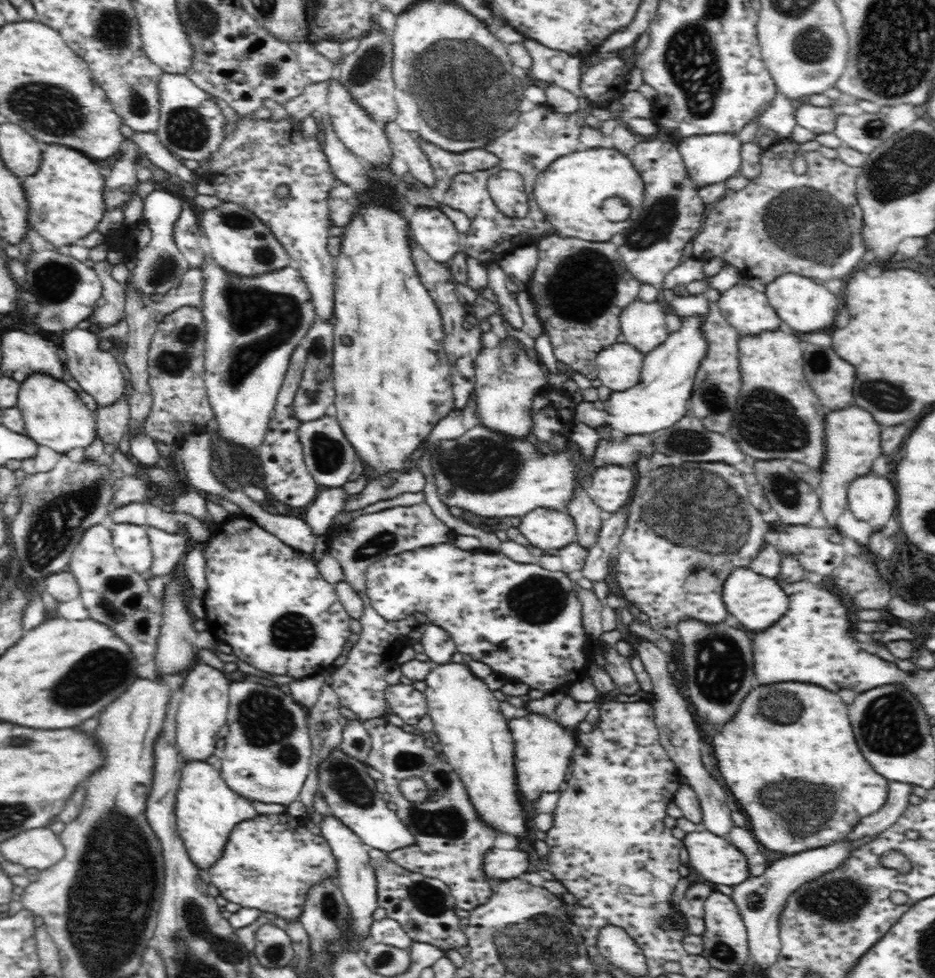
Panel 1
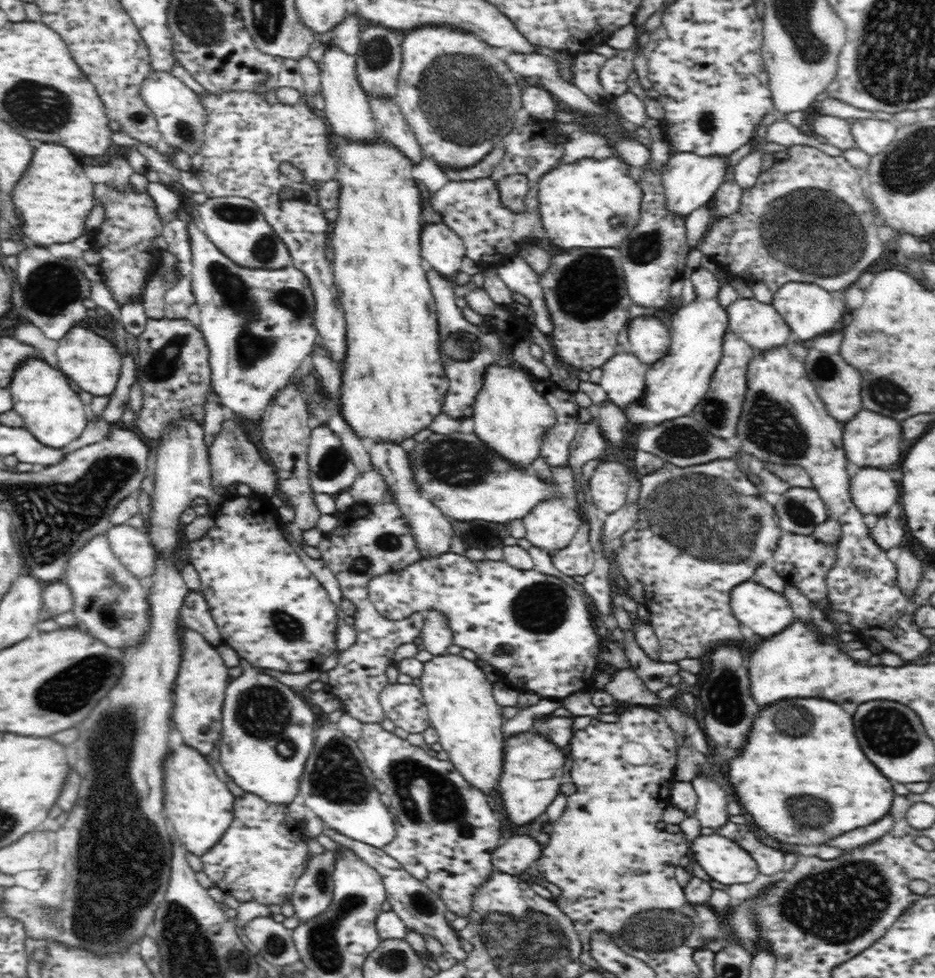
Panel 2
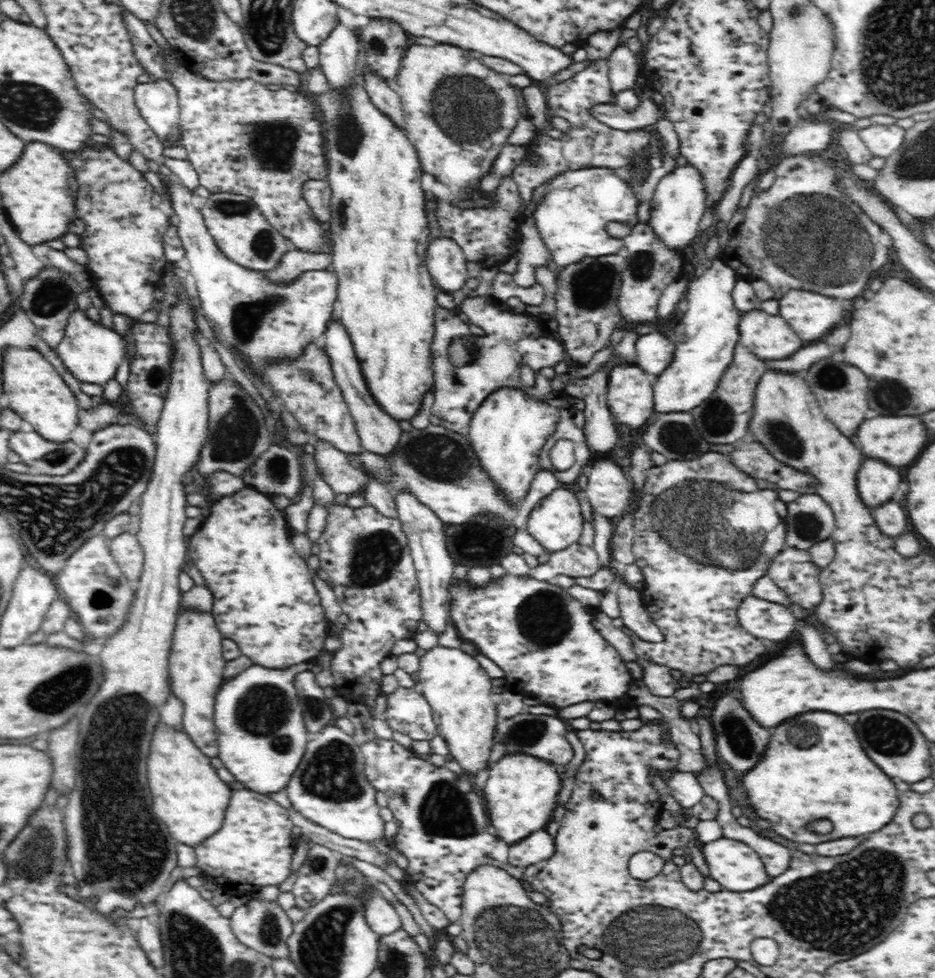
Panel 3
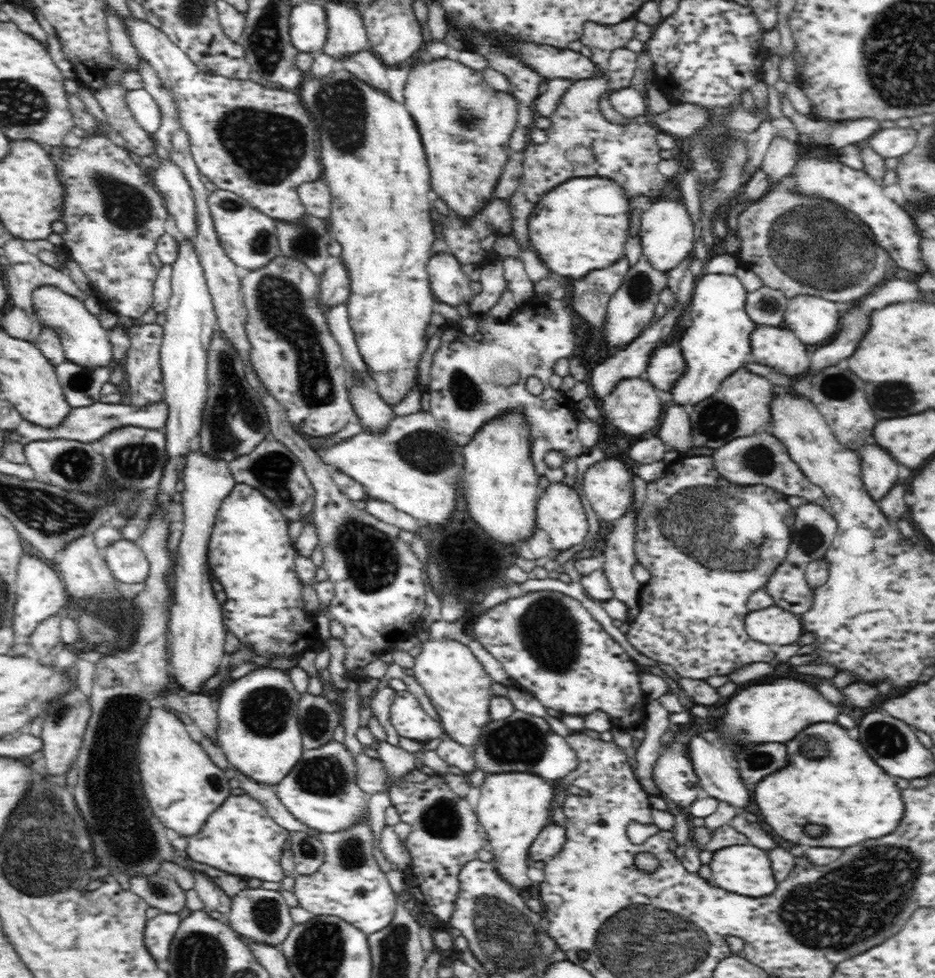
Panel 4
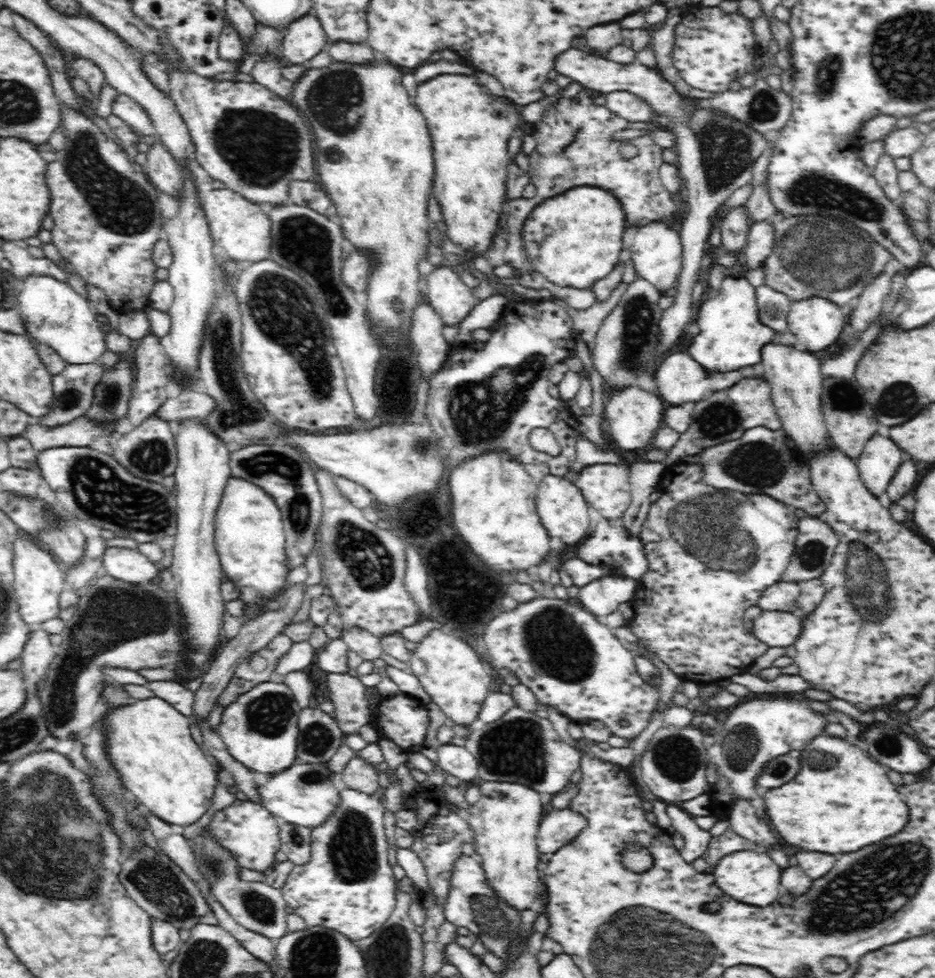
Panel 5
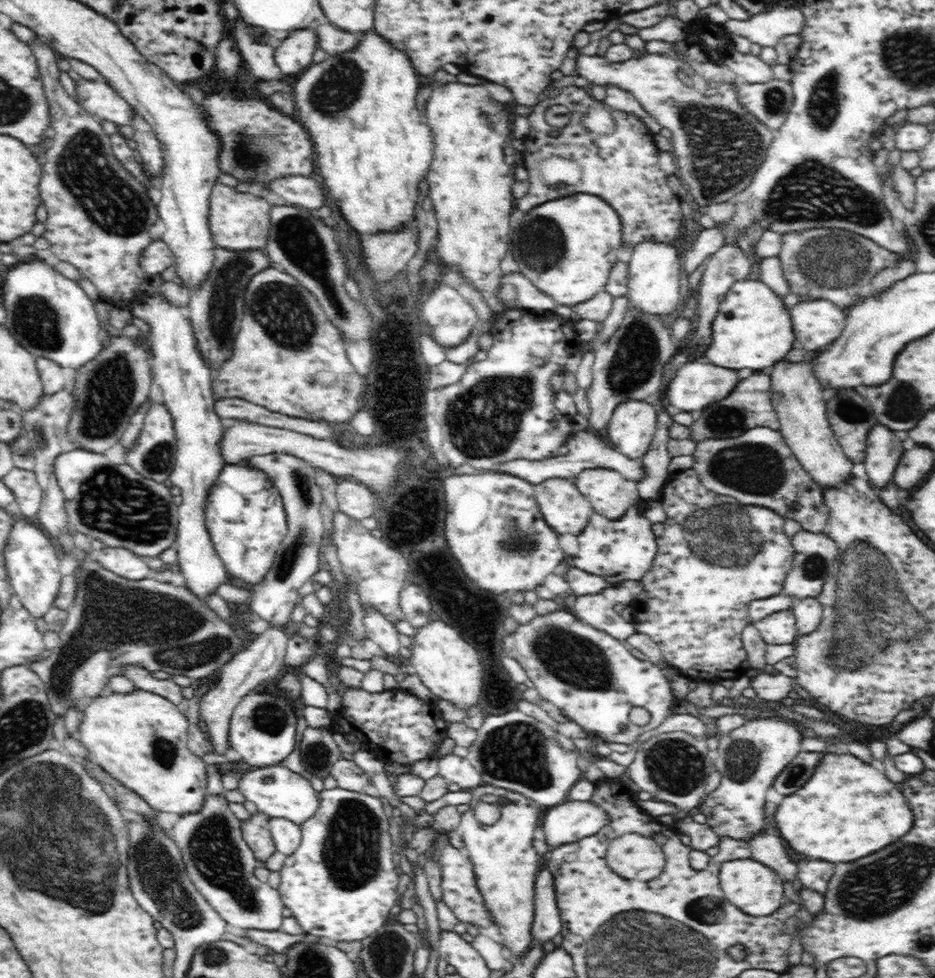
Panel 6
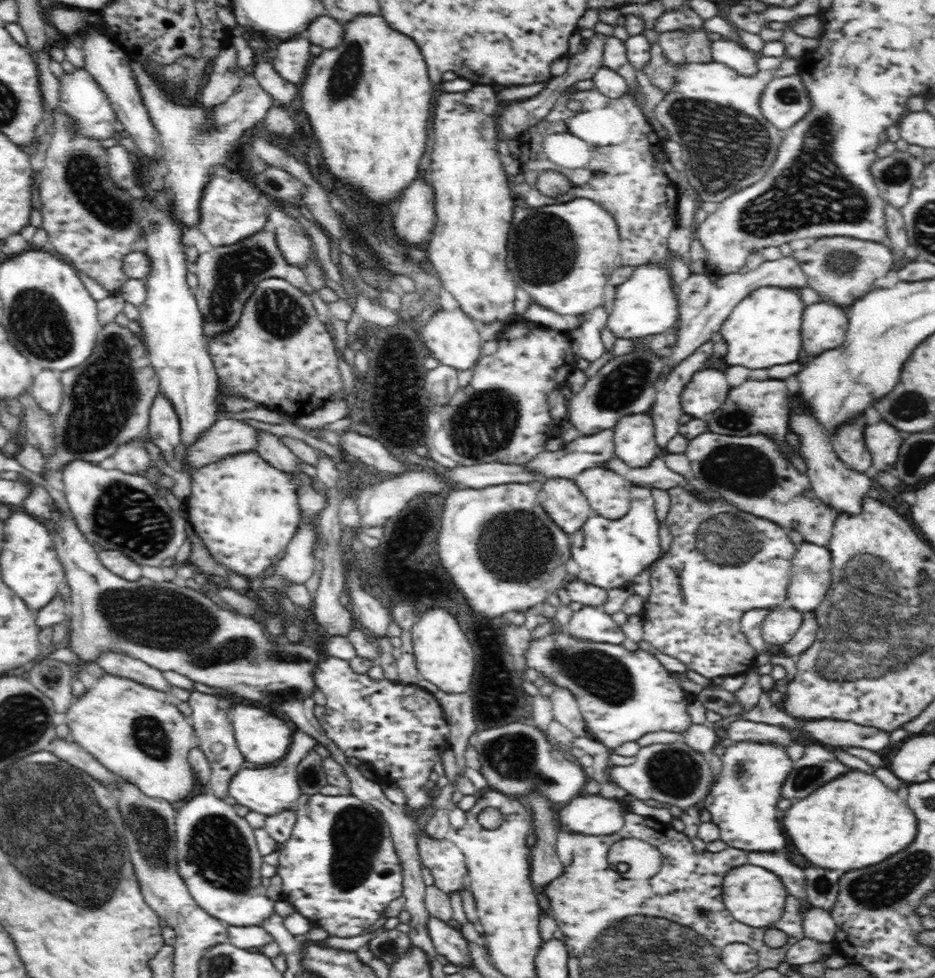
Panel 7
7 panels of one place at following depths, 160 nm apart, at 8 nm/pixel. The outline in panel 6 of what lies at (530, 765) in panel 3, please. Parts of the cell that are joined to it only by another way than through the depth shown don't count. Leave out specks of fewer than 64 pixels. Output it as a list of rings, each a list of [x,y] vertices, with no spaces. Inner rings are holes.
[[[481,785],[470,790],[472,799],[468,811],[461,814],[461,821],[458,832],[464,842],[464,851],[469,855],[473,864],[475,883],[483,896],[483,902],[490,911],[494,922],[500,928],[500,934],[504,936],[504,946],[512,950],[514,956],[525,954],[533,946],[532,926],[535,912],[535,880],[538,869],[542,864],[542,857],[538,856],[534,848],[534,830],[540,825],[540,805],[527,796],[520,795],[513,791],[506,792],[504,789],[491,785]],[[484,795],[504,796],[509,802],[500,808],[500,818],[494,824],[482,824],[474,814],[474,807],[481,802],[480,798]]]

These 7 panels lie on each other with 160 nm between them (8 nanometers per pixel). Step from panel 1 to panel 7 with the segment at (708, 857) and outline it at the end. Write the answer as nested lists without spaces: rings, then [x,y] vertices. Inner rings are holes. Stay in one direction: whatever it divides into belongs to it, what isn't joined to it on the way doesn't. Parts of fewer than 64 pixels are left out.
[[[750,863],[732,868],[726,872],[722,882],[722,898],[732,916],[751,927],[768,928],[782,918],[784,902],[786,902],[786,887],[779,876],[770,870],[754,866]]]

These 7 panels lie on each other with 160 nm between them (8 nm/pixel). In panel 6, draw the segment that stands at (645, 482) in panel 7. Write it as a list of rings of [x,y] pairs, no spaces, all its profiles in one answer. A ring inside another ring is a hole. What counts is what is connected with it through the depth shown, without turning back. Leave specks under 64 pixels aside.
[[[573,430],[572,434],[567,440],[568,453],[566,455],[558,455],[554,458],[547,458],[546,460],[531,461],[523,458],[518,460],[511,460],[510,462],[503,462],[497,464],[498,472],[512,474],[518,478],[528,481],[530,484],[536,485],[548,480],[549,478],[565,478],[574,480],[583,470],[594,468],[610,468],[618,471],[624,478],[628,480],[640,480],[644,476],[642,471],[641,459],[631,459],[624,456],[620,451],[610,448],[609,444],[603,439],[602,434],[587,430]]]

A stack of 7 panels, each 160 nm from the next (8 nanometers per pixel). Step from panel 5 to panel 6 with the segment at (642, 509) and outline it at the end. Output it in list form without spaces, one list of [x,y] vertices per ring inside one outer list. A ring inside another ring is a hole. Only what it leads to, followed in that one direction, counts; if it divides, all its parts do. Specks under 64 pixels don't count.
[[[664,408],[658,409],[658,426],[654,438],[649,451],[640,458],[644,476],[642,476],[642,479],[636,480],[638,498],[642,502],[660,500],[662,486],[670,474],[671,458],[666,448],[670,440],[668,426],[672,426],[674,422],[671,415]]]

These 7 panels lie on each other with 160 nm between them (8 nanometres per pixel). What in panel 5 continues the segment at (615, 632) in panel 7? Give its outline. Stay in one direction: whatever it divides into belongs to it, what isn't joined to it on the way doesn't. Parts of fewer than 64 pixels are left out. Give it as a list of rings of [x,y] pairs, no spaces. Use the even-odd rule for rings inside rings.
[[[621,576],[603,577],[580,588],[576,603],[604,621],[619,604],[633,598],[639,584],[639,581]]]

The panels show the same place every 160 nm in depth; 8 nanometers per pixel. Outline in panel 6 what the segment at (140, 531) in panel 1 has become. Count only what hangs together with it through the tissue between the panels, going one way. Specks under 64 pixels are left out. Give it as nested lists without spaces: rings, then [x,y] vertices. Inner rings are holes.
[[[105,547],[94,554],[103,568],[127,580],[144,580],[151,571],[141,556],[125,548]]]

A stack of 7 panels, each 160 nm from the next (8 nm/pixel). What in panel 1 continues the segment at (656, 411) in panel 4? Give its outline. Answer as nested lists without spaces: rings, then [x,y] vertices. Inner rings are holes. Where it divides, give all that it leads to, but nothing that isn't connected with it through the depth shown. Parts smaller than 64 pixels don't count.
[[[614,343],[597,354],[598,379],[613,391],[628,391],[638,384],[644,353],[628,343]]]

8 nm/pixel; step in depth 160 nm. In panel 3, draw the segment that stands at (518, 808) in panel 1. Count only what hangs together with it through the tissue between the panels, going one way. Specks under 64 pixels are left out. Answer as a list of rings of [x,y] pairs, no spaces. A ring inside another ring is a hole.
[[[437,646],[419,659],[419,669],[415,672],[418,683],[413,686],[421,692],[433,712],[433,721],[439,735],[447,742],[448,754],[460,765],[463,772],[475,775],[480,770],[488,770],[490,753],[495,744],[497,727],[497,704],[492,700],[491,676],[478,663],[481,658],[473,658],[458,648]]]

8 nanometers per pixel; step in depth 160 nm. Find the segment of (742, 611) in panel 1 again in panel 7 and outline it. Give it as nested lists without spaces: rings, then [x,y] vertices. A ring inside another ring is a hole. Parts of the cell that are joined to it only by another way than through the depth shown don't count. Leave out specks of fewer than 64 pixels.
[[[793,607],[770,611],[762,623],[763,640],[778,646],[787,644],[801,624],[802,613]]]

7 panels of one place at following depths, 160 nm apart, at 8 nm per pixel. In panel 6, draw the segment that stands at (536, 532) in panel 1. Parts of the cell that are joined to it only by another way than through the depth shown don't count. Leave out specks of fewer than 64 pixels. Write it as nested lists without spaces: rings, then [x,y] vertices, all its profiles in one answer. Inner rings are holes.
[[[571,479],[544,480],[534,485],[534,496],[544,521],[558,535],[582,534],[595,513]]]

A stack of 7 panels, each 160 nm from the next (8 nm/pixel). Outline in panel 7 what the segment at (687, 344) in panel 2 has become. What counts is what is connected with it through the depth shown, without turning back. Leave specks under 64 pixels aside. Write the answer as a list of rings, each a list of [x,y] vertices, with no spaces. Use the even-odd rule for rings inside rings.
[[[763,286],[744,297],[720,324],[719,333],[725,342],[720,352],[726,352],[724,360],[728,366],[746,366],[754,370],[800,360],[801,322],[805,304],[798,288]]]

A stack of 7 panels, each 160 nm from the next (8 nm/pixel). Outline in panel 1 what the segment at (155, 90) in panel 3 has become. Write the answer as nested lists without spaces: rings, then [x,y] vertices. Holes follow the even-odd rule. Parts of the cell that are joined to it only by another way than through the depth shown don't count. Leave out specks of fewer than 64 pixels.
[[[162,73],[159,78],[160,84],[160,110],[159,125],[155,133],[160,142],[175,157],[180,156],[184,160],[204,161],[211,152],[216,152],[224,139],[223,126],[226,124],[226,117],[222,109],[216,104],[215,98],[208,92],[201,90],[187,75]]]

